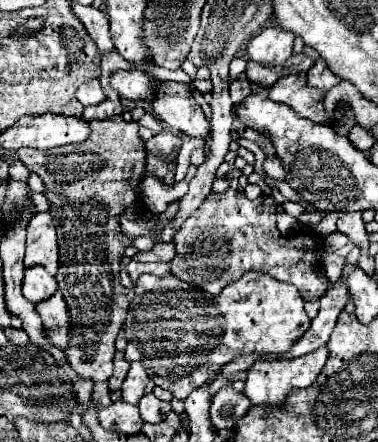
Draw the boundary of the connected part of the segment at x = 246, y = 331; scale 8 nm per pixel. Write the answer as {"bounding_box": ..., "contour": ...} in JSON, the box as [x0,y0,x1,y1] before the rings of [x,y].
{"bounding_box":[124,271,310,399],"contour":[[[254,271],[244,273],[240,281],[226,285],[222,293],[216,297],[208,297],[208,293],[204,293],[202,289],[192,289],[188,283],[180,281],[178,277],[172,277],[172,273],[164,277],[140,275],[134,291],[136,295],[130,303],[124,325],[128,339],[124,357],[128,361],[140,361],[148,371],[148,375],[152,377],[152,381],[158,387],[168,389],[178,399],[186,399],[192,389],[208,381],[210,371],[218,371],[222,365],[236,359],[238,355],[286,353],[292,347],[292,343],[304,335],[304,331],[310,325],[310,317],[304,311],[304,299],[300,297],[298,289],[294,285],[276,281],[266,273],[254,273]]]}

